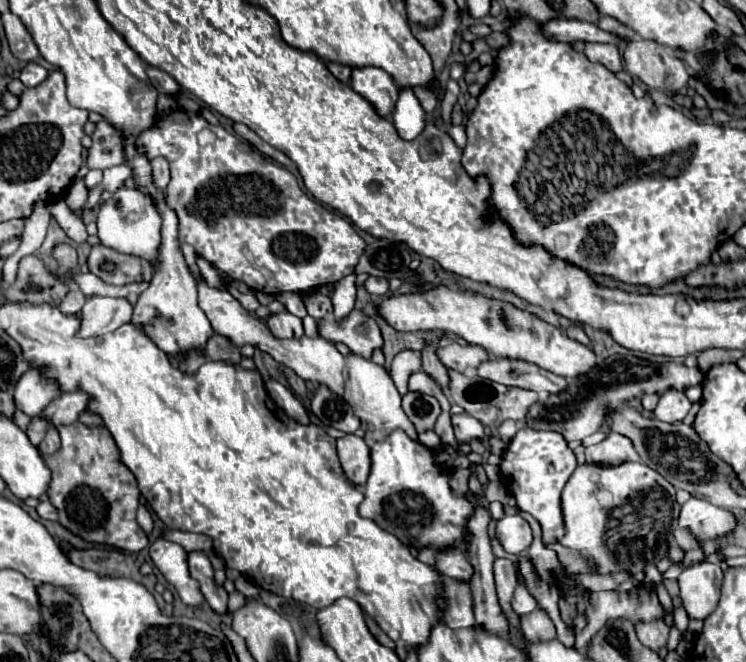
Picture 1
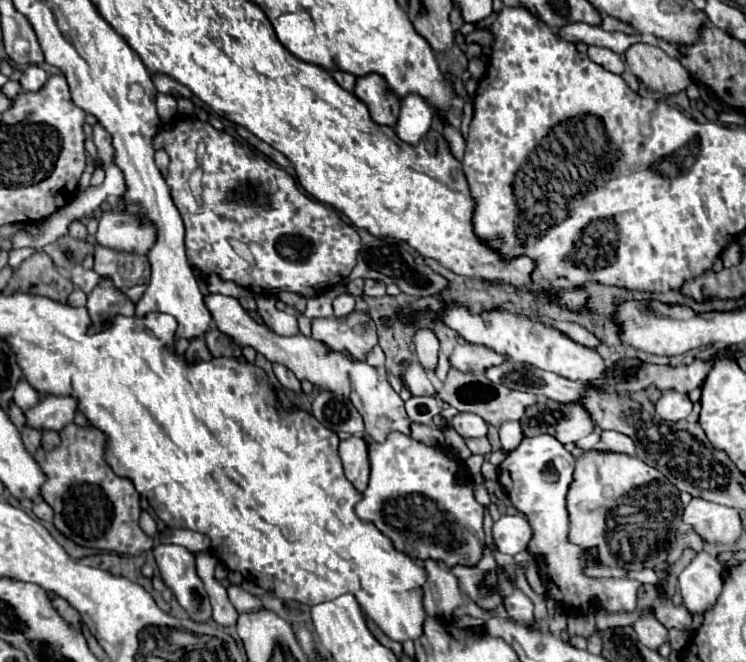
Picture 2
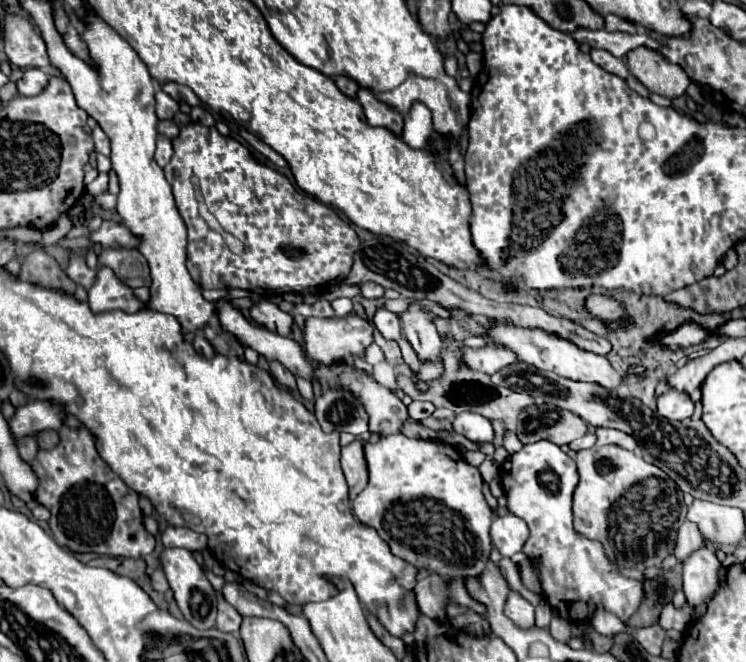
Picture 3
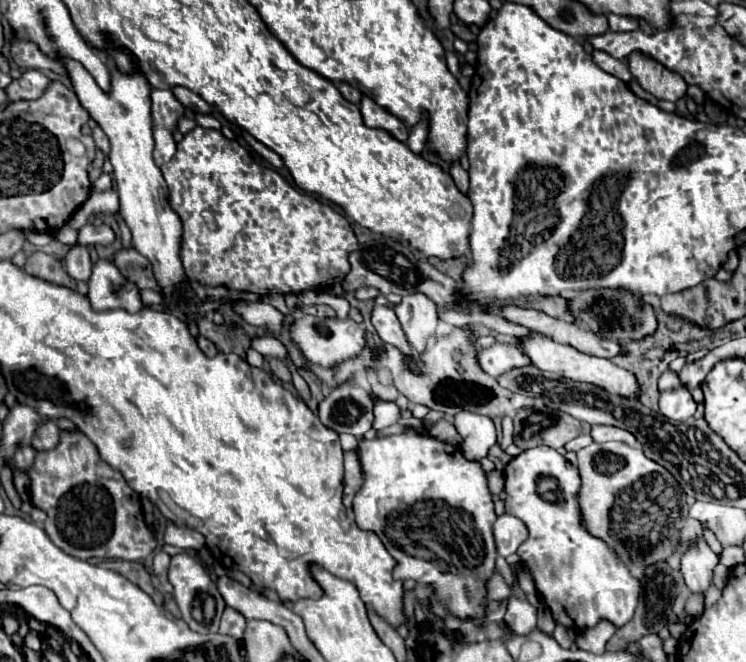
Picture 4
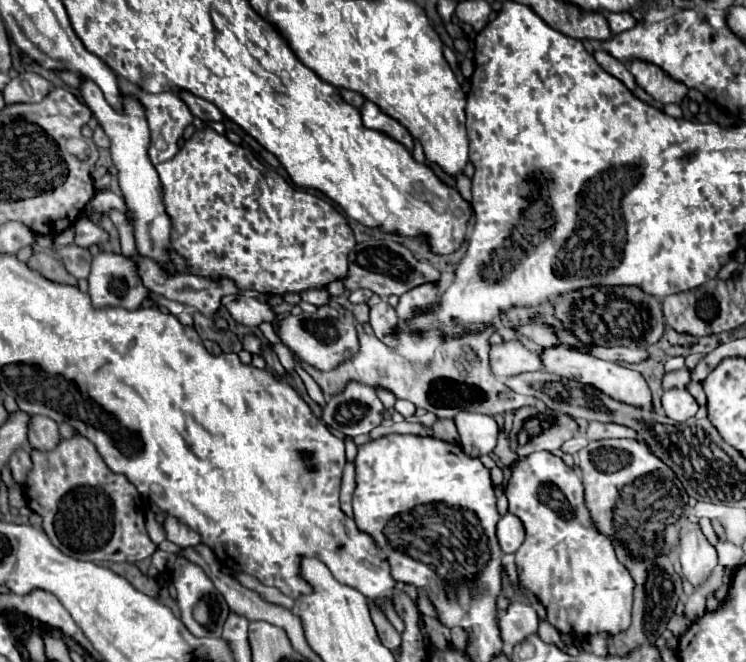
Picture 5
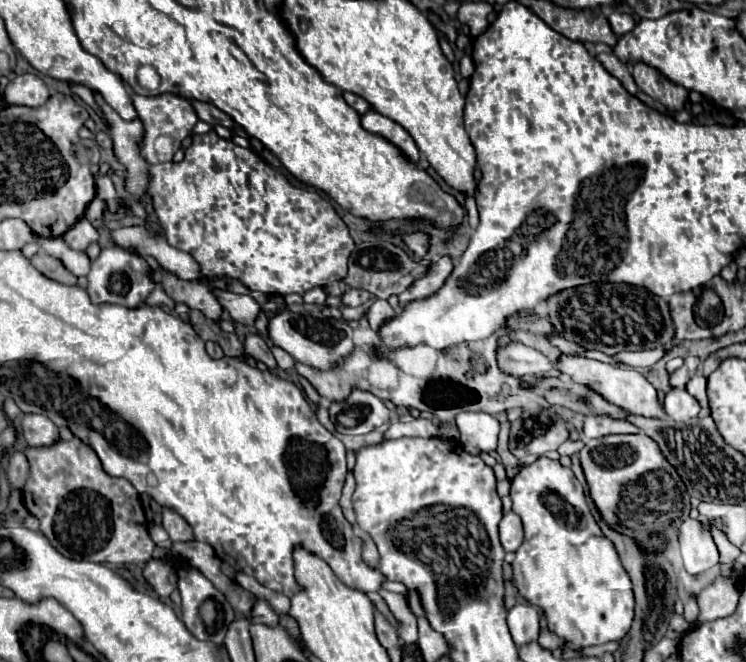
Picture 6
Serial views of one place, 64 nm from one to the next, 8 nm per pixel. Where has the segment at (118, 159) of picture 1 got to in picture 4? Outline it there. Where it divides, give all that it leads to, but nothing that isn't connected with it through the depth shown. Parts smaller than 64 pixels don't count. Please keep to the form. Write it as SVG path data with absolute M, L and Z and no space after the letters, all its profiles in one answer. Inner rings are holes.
M96 126L96 128L92 130L92 138L94 138L94 142L96 142L96 148L98 148L98 150L102 150L104 154L108 154L108 152L110 152L108 138L106 138L106 134L102 132L102 128L100 128L100 126Z

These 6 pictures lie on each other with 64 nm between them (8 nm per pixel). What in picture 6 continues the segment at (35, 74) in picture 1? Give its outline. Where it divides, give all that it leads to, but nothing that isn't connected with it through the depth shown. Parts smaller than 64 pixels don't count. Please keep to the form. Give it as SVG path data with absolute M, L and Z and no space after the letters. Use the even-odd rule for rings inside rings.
M22 74L10 80L4 90L6 104L20 104L20 106L42 106L50 98L50 90L46 82L34 74Z

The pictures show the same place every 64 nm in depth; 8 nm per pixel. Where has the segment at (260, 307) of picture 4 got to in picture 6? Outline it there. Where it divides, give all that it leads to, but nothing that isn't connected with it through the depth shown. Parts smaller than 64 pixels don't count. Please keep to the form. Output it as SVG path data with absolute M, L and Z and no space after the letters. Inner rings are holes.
M216 290L216 296L218 296L218 302L230 312L234 322L250 326L262 312L260 304L252 296L240 296L228 290Z

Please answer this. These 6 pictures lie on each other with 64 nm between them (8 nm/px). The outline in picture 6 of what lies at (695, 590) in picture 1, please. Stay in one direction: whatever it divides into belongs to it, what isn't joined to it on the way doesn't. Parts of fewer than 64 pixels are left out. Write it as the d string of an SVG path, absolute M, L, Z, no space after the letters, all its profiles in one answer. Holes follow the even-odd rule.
M684 520L680 526L680 552L688 574L696 576L718 564L718 550L712 534L698 520Z

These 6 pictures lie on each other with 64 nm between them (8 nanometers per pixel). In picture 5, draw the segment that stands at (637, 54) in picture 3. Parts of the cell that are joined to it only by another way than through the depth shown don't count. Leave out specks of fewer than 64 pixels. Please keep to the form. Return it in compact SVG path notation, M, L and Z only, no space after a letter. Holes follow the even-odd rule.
M632 60L630 72L636 78L636 84L662 104L670 104L670 102L680 104L684 100L684 96L688 94L686 84L674 80L656 64L650 64L644 60Z

